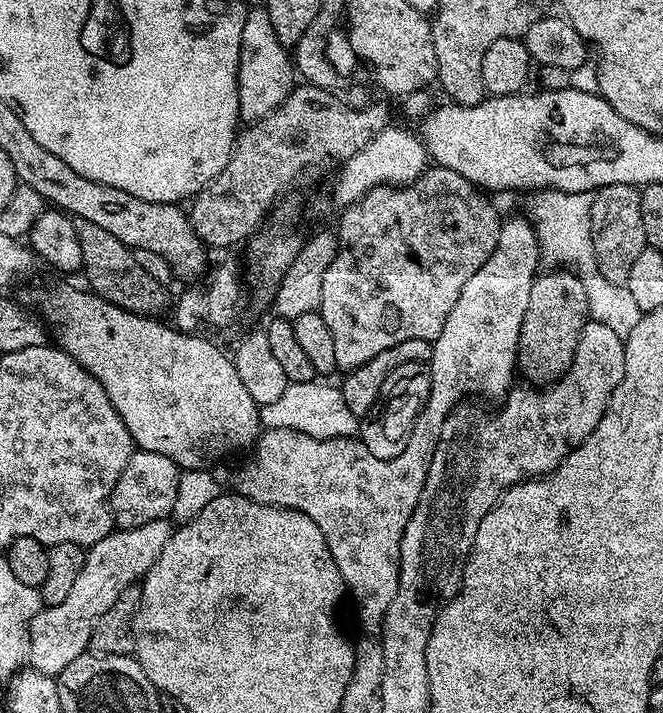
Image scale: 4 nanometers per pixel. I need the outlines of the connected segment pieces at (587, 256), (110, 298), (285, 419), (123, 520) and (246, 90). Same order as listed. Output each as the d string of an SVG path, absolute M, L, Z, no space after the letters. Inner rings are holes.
M540 190L532 200L530 219L536 232L540 258L545 265L571 270L586 286L588 311L591 319L602 322L614 330L614 334L627 338L634 323L634 307L624 286L606 282L596 268L592 254L592 198L591 192L554 192Z
M94 222L77 223L78 242L82 242L82 276L88 279L87 287L101 296L106 302L126 309L139 316L159 317L159 312L169 311L168 291L165 285L154 282L142 266L138 266L133 249L126 247L114 234L102 230L102 226L94 226Z
M302 382L289 384L287 390L278 398L278 402L270 402L260 409L260 422L265 429L285 428L298 430L302 434L310 434L319 440L329 440L346 436L355 437L360 431L361 421L346 406L339 387L332 382ZM324 383L324 384L320 384Z
M133 451L126 470L122 472L112 491L110 511L113 521L120 528L137 528L146 526L146 522L168 520L174 510L181 473L179 466L166 458L166 454Z
M249 7L246 26L242 26L242 46L238 58L238 110L241 121L261 120L273 112L292 93L292 76L294 64L289 49L278 42L278 34L274 34L267 7Z

